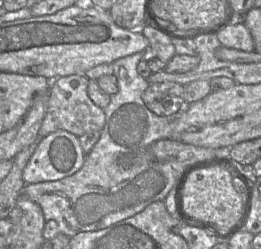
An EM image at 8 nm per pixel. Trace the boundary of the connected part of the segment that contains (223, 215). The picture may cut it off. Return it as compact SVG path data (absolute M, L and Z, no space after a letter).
M221 166L193 171L186 180L182 192L183 210L192 218L215 225L221 230L233 227L245 210L245 199L233 181L232 173Z

